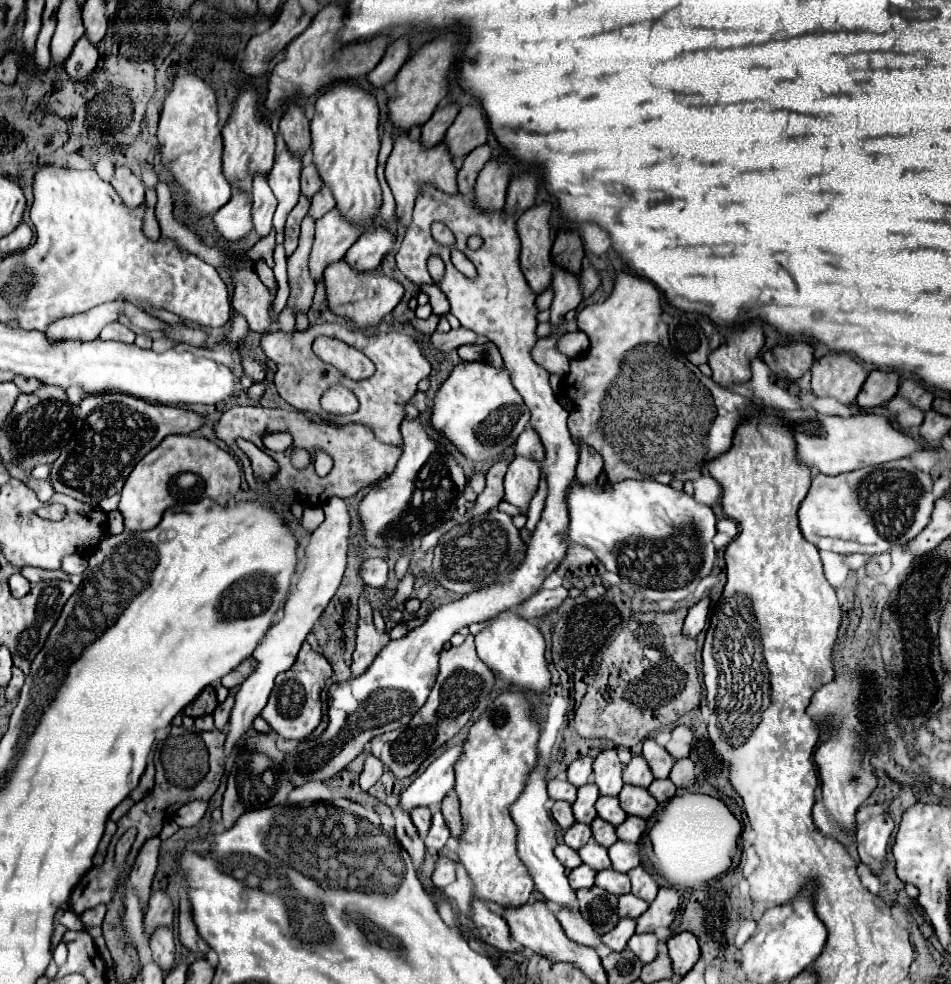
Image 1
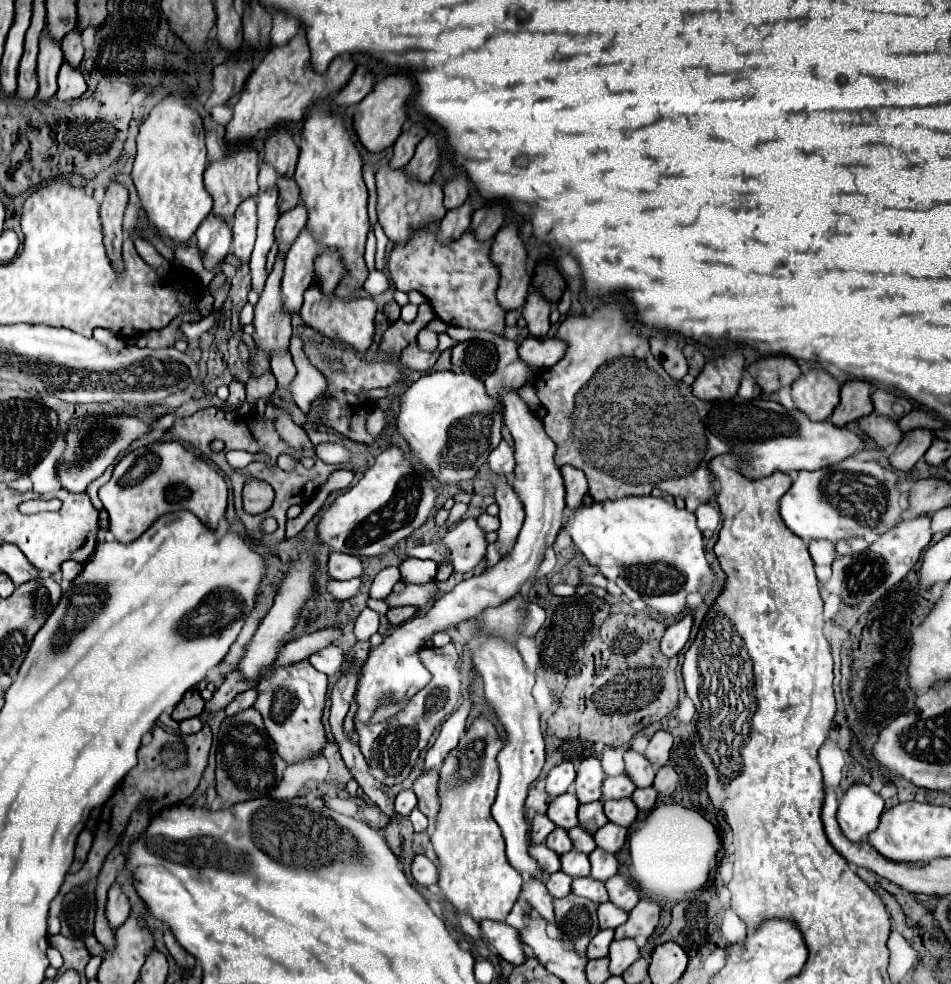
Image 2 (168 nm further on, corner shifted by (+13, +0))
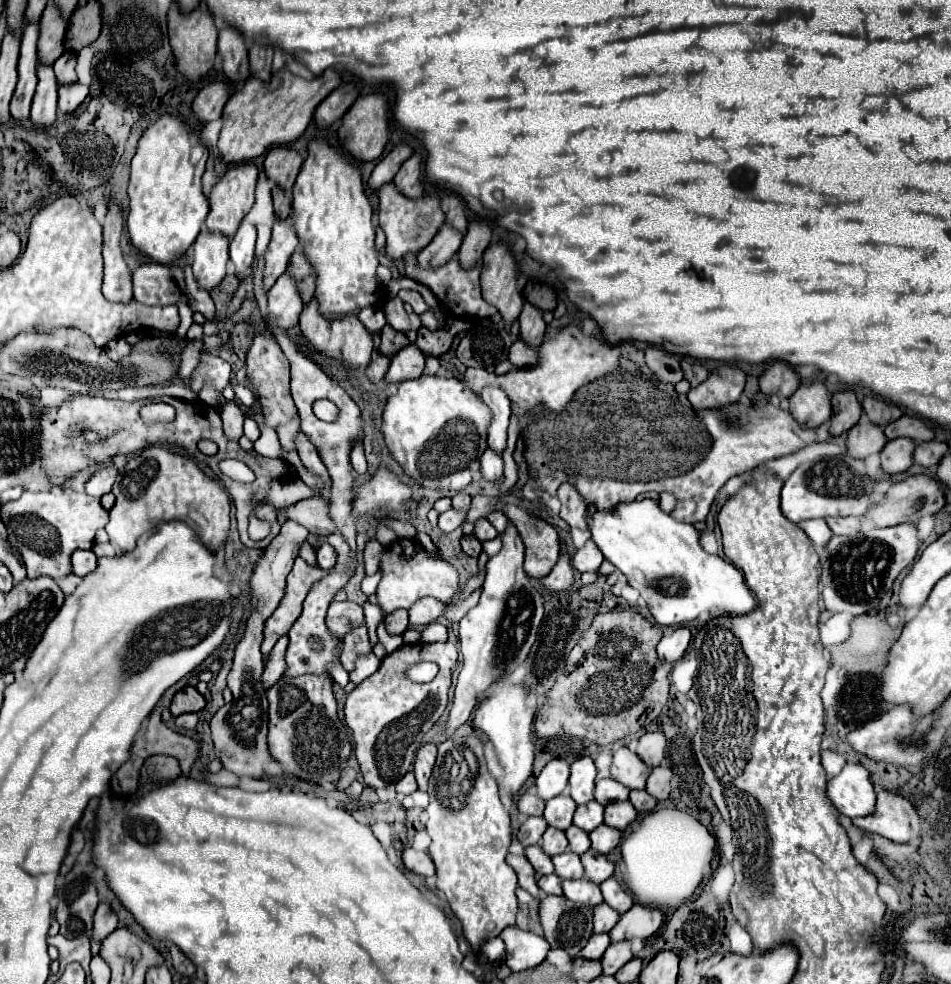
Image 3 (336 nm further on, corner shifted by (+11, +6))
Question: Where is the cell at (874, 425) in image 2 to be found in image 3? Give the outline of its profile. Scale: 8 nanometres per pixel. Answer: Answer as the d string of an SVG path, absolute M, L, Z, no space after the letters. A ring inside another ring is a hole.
M865 416L849 430L847 448L853 458L867 458L869 454L881 452L887 444L887 438L883 434L883 428L869 422Z

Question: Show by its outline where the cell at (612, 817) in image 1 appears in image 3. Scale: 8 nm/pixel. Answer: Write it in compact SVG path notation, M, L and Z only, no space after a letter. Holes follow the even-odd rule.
M597 800L583 804L583 806L577 806L573 824L579 826L581 830L585 830L585 832L591 832L591 830L595 830L597 826L603 824L603 810L605 808Z

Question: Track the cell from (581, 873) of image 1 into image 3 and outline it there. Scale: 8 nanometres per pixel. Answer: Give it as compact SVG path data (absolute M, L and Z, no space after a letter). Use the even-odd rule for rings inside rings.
M549 874L549 876L541 876L539 878L539 888L543 890L543 892L547 892L547 894L563 894L563 890L561 890L561 880L557 878L557 874Z

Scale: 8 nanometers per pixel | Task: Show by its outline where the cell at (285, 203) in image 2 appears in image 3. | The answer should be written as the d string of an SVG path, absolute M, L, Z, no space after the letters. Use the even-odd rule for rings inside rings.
M281 186L273 188L273 204L275 204L277 218L289 218L291 216L291 198L285 196Z

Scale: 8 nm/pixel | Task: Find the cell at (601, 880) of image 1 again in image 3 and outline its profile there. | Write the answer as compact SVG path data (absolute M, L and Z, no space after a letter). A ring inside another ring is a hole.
M587 878L563 880L561 886L563 886L563 894L573 902L583 902L583 904L589 904L589 906L597 906L599 902L603 902L601 888L593 882L589 882Z

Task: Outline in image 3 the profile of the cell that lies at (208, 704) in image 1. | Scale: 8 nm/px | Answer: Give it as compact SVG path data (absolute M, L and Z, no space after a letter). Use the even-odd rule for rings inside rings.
M187 686L183 690L179 690L173 698L173 704L171 704L171 714L173 716L181 716L181 714L187 714L187 712L199 712L205 708L205 698L199 694L197 688L193 686Z

